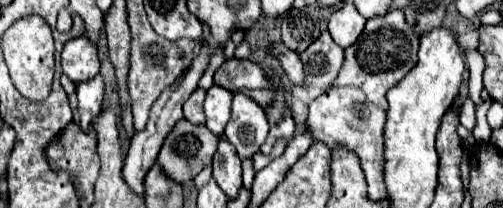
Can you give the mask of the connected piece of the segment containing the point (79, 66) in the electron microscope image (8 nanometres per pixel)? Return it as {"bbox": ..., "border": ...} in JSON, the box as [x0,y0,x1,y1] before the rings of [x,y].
{"bbox":[62,35,100,83],"border":[[[84,35],[66,41],[62,51],[62,69],[74,83],[90,81],[98,75],[100,61],[96,43],[84,39]]]}

